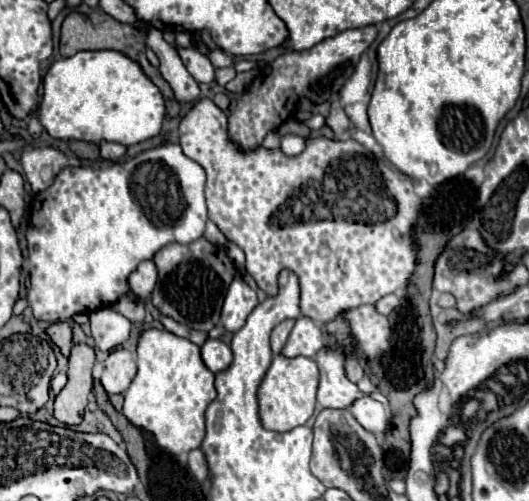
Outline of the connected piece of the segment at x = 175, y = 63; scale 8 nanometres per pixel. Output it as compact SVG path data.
M152 27L150 33L146 35L146 43L158 55L158 59L160 59L160 73L168 81L168 85L172 87L174 99L178 103L192 103L194 99L198 99L200 97L198 83L186 71L186 67L180 61L176 49L162 39L162 33Z

